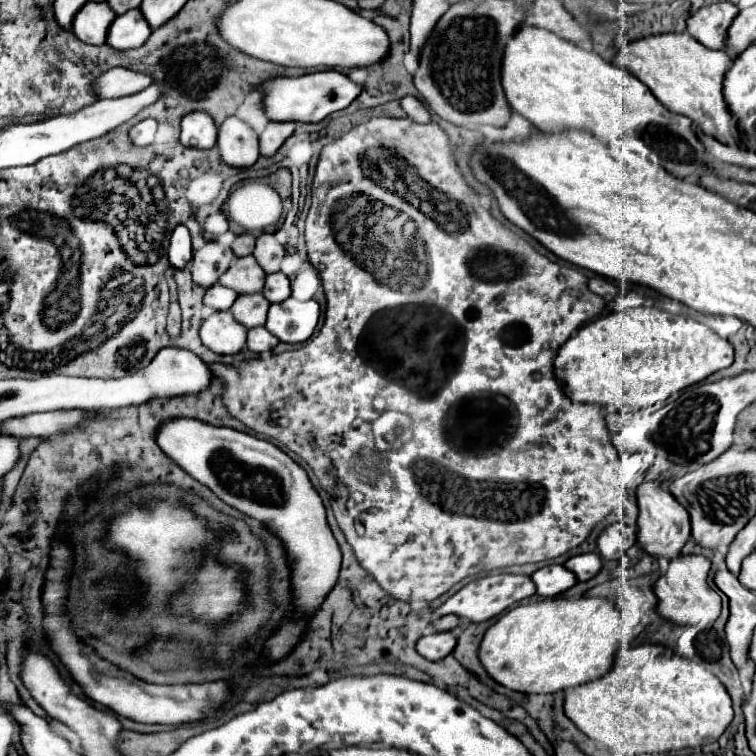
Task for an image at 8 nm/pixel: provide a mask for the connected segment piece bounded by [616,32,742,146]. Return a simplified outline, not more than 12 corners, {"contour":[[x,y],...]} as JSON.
{"contour":[[686,32],[624,46],[668,110],[742,144],[722,94],[732,58]]}

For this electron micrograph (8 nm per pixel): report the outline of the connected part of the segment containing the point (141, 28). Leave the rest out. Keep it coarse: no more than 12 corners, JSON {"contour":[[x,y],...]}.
{"contour":[[140,10],[116,16],[108,44],[116,50],[140,48],[152,34]]}

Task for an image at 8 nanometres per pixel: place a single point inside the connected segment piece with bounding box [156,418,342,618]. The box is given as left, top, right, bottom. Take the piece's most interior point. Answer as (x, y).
(253, 475)

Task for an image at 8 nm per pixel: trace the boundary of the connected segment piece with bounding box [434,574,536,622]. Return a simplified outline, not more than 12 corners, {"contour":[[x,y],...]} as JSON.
{"contour":[[530,576],[472,580],[434,614],[486,622],[534,594]]}

